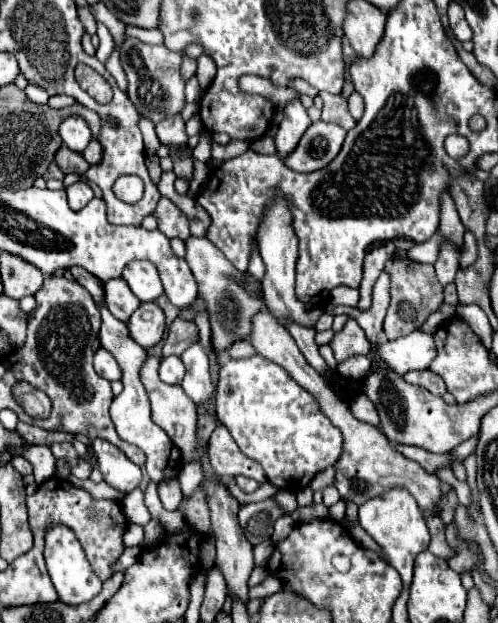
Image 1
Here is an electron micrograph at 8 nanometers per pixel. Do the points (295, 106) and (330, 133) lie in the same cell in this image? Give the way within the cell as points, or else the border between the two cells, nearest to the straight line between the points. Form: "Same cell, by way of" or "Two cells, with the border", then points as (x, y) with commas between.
Two cells, with the border (281, 157), (291, 154), (292, 150), (296, 149), (300, 138), (302, 138), (311, 122)

